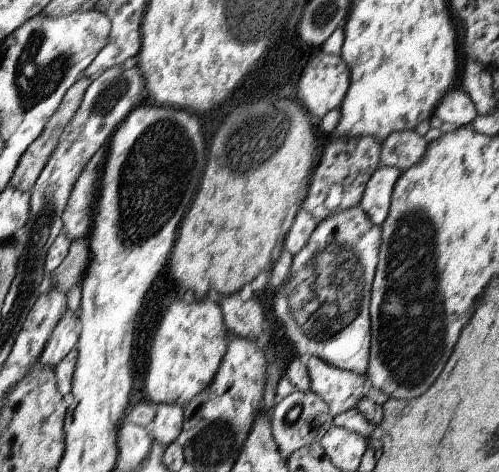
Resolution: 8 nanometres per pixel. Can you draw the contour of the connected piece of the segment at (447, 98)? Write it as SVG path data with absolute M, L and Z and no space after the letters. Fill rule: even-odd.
M461 87L450 88L435 107L436 117L456 127L471 123L479 115L472 98Z

